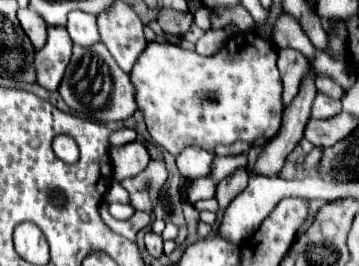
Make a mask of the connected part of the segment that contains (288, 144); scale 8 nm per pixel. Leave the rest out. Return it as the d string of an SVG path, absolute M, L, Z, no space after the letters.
M309 61L309 71L301 79L301 87L299 87L297 97L283 111L283 123L281 123L281 129L279 129L277 137L271 139L263 147L255 165L247 167L253 175L263 175L263 177L279 175L281 167L285 165L287 155L303 139L305 125L311 119L311 105L313 105L315 95L317 95L315 71L313 71L311 61Z

